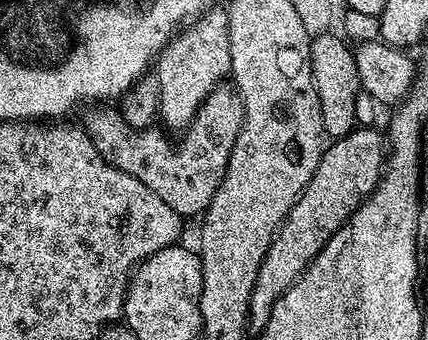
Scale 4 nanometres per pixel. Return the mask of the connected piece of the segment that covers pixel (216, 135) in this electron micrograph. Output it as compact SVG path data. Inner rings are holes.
M219 85L205 98L203 105L199 105L195 117L189 122L188 127L184 128L183 134L180 136L182 139L178 141L176 147L168 139L170 136L164 130L161 130L162 132L156 131L156 126L152 125L137 130L129 127L116 106L93 105L86 111L89 112L85 115L83 130L91 137L95 149L99 149L102 157L115 169L143 181L143 185L147 185L147 189L159 193L159 197L163 197L163 201L167 201L167 205L171 205L171 209L175 209L183 217L189 217L189 215L200 216L209 207L213 194L217 192L225 176L225 170L231 157L231 149L239 137L243 117L245 116L243 113L243 101L236 87Z

